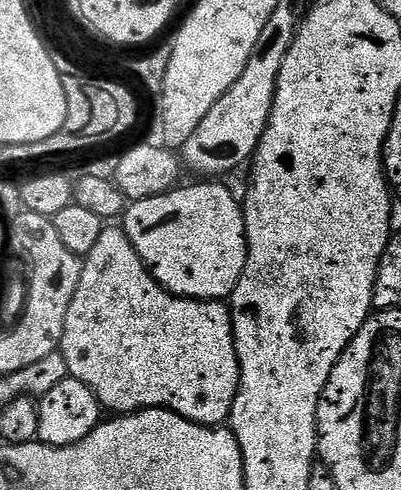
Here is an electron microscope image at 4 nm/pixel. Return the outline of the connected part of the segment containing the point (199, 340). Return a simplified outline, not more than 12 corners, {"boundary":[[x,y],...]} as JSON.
{"boundary":[[119,226],[59,351],[111,414],[226,425],[230,307],[174,296]]}

